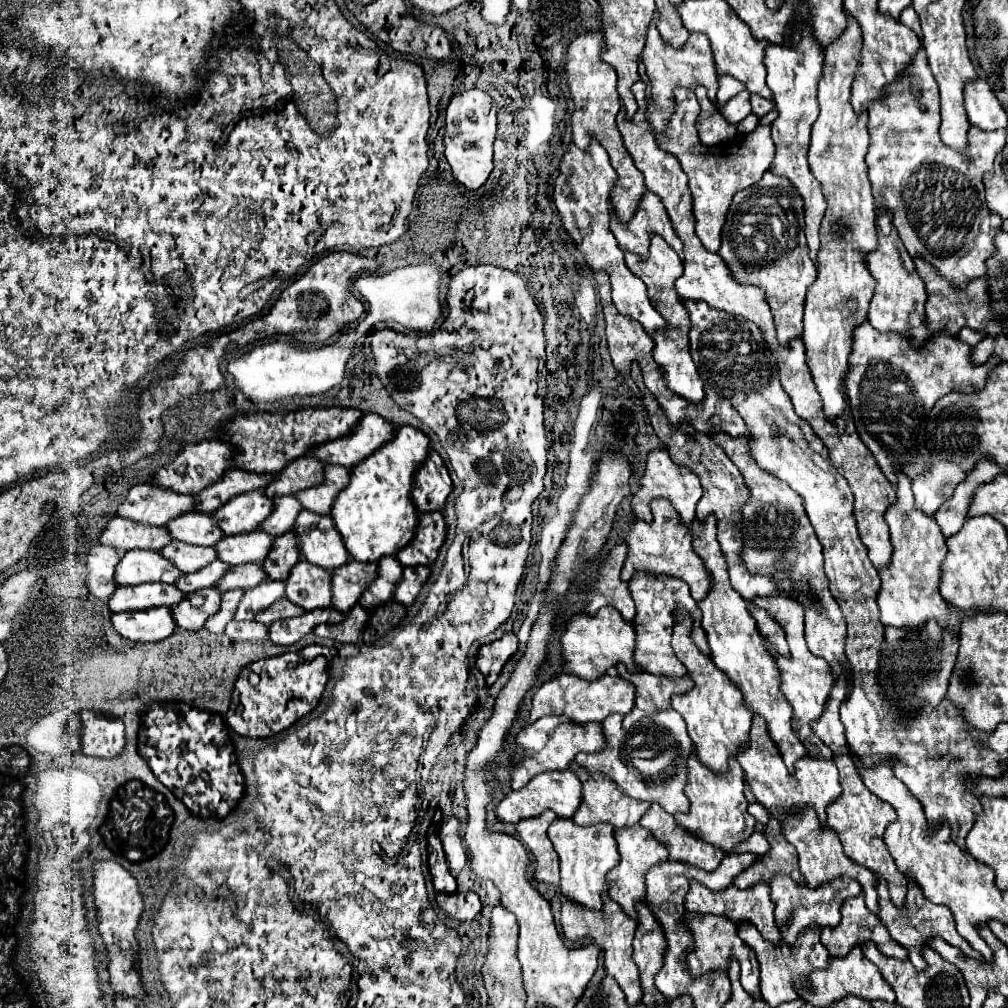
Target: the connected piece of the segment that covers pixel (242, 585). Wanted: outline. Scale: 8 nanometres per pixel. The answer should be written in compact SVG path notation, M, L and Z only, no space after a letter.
M237 565L233 567L219 583L217 589L223 593L227 589L253 589L255 585L259 585L259 581L265 581L267 575L263 573L261 565Z

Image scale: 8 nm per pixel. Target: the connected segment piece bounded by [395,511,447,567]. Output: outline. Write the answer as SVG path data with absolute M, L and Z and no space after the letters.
M439 511L419 513L419 527L415 539L407 547L403 547L395 557L405 567L431 565L439 555L445 535L447 535L447 525L445 525L445 517Z

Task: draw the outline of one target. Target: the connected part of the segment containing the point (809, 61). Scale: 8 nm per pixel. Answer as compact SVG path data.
M803 29L803 37L797 45L789 45L787 41L783 45L769 45L765 51L765 67L767 67L767 85L773 91L773 103L779 111L779 117L771 125L771 135L777 147L775 159L769 167L771 173L787 177L797 193L803 197L805 203L805 235L809 243L809 257L815 261L819 251L819 223L825 213L825 197L821 193L819 181L813 177L809 161L807 161L807 149L811 139L811 125L815 123L819 115L817 107L817 83L823 75L823 53L819 51L819 45L811 37L811 29Z

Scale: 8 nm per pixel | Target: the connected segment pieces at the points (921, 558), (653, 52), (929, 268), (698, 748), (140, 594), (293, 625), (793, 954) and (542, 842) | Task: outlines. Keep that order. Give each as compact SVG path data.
M899 473L897 487L897 503L885 511L885 521L891 531L893 557L887 569L881 569L881 591L877 605L881 609L881 623L885 627L897 629L923 629L929 619L935 619L941 629L947 629L947 609L949 603L943 601L939 593L939 573L943 565L943 557L947 557L945 537L935 523L935 519L927 517L915 507L915 499L911 493L911 479Z
M657 13L649 25L649 35L647 35L647 43L645 43L645 51L643 51L643 63L647 67L647 77L651 84L651 98L646 99L648 122L653 130L662 133L674 113L675 100L673 97L673 89L677 87L685 87L685 89L695 89L697 85L705 85L705 89L709 91L709 99L715 101L715 93L717 93L717 81L719 75L715 73L715 59L711 53L711 43L709 37L703 33L691 33L687 43L681 49L673 49L667 43L663 43L659 31L657 31Z
M915 257L913 263L915 263L915 271L925 281L925 289L929 295L927 303L925 303L925 313L927 313L927 323L933 331L945 331L949 325L953 325L953 333L957 335L959 329L967 325L971 329L985 331L987 335L993 335L993 337L1003 333L1003 327L999 325L999 321L995 321L991 317L991 295L987 295L987 275L979 277L977 281L969 281L967 287L963 287L963 289L955 289L955 285L951 285L939 273L939 269L935 269L929 261Z
M687 615L681 617L681 621L673 629L673 649L679 661L689 669L691 679L695 681L695 687L685 695L673 695L671 705L687 723L687 731L691 741L695 743L695 753L699 761L715 771L715 773L727 773L729 771L729 757L735 757L739 753L739 747L747 743L749 729L751 729L751 711L747 711L741 705L741 693L739 689L715 667L715 663L703 655L691 641L691 621Z
M143 583L133 587L121 587L109 599L109 609L113 613L151 609L151 607L173 607L183 601L185 593L167 583Z
M335 607L313 609L301 617L281 619L281 621L271 623L269 625L269 637L277 645L295 645L305 635L309 635L317 625L321 625L321 623L333 623L335 625L335 621L343 621L343 613L337 611Z
M743 923L739 925L739 937L755 951L757 955L757 961L759 961L759 967L761 967L761 995L763 995L763 1001L769 1005L769 1007L777 1007L781 1003L789 1003L793 999L799 999L799 987L803 989L809 989L809 983L807 983L807 977L811 971L815 969L827 969L829 965L829 953L825 949L825 945L819 941L819 929L809 929L805 935L801 935L797 939L797 943L791 947L787 947L785 941L781 941L779 947L775 947L773 943L765 941L759 931L755 929L755 925L751 923Z
M547 811L539 817L523 819L517 823L517 833L523 845L531 851L537 881L559 885L559 857L547 837L547 827L555 821L555 813Z

